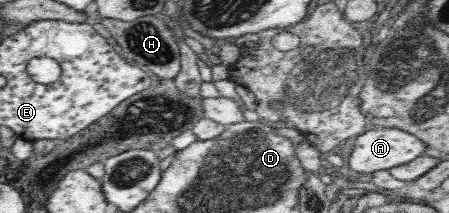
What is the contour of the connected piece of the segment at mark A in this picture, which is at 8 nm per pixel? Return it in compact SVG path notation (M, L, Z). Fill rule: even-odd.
M369 127L358 135L347 164L356 173L372 174L408 163L425 151L426 144L411 133L395 127Z

